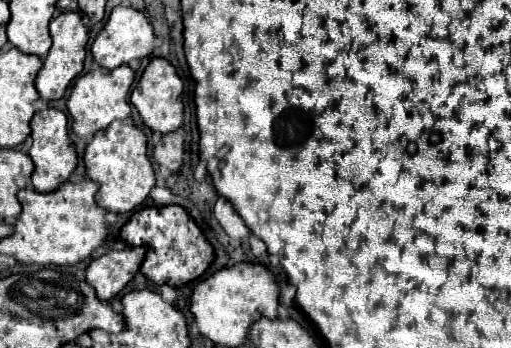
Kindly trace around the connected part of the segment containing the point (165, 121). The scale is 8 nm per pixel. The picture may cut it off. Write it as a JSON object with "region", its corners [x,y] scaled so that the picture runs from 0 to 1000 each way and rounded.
{"region":[[[299,167],[292,190],[284,195],[268,253],[256,270],[260,305],[272,316],[284,362],[292,362],[299,379],[331,385],[346,379],[358,362],[358,236],[346,218],[346,201],[319,167]]]}

